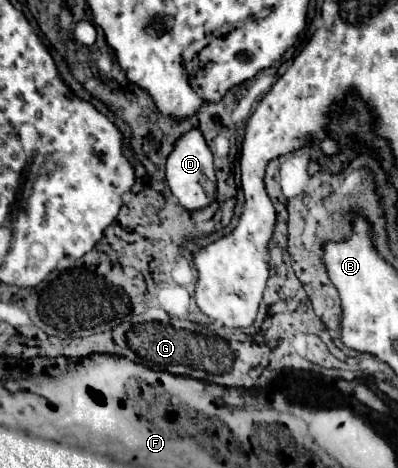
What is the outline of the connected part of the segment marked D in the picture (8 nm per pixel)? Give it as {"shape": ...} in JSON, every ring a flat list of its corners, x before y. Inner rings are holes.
{"shape":[[191,128,189,132,181,134,175,140,175,146,173,146,171,154,167,156,167,184,173,192,173,196,177,198,177,202,187,210,199,210,215,198,217,180,215,180,215,168,213,168,213,154,199,128],[205,180,209,180,209,196,203,190]]}

